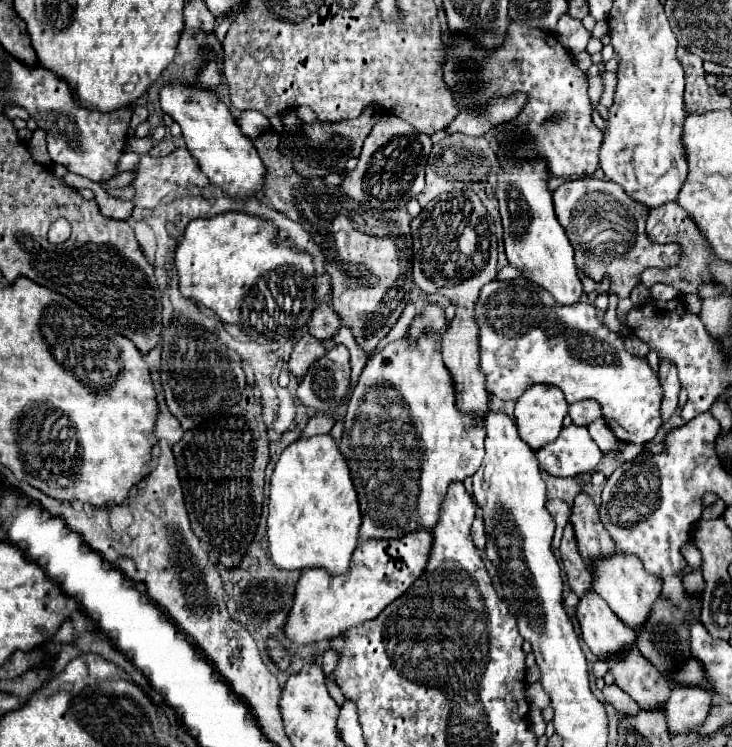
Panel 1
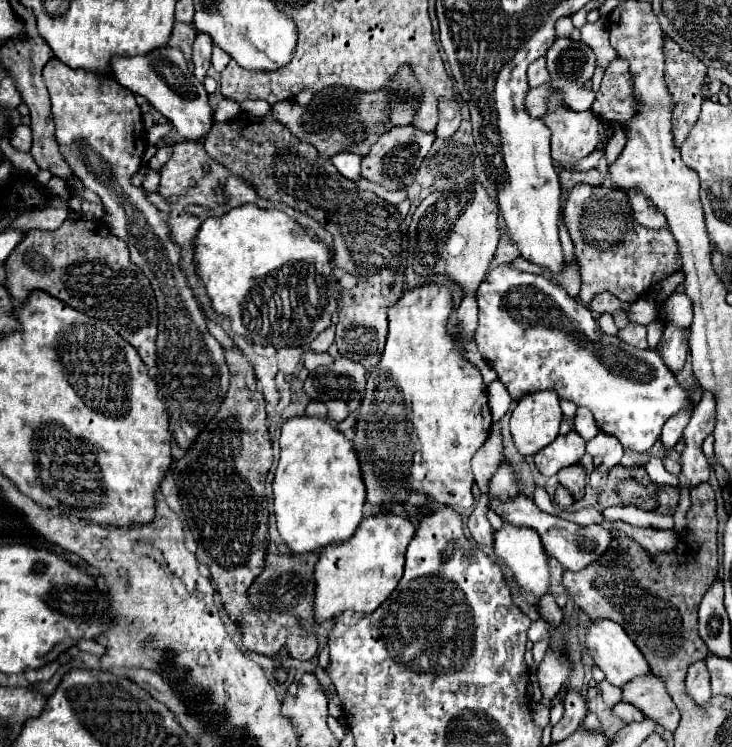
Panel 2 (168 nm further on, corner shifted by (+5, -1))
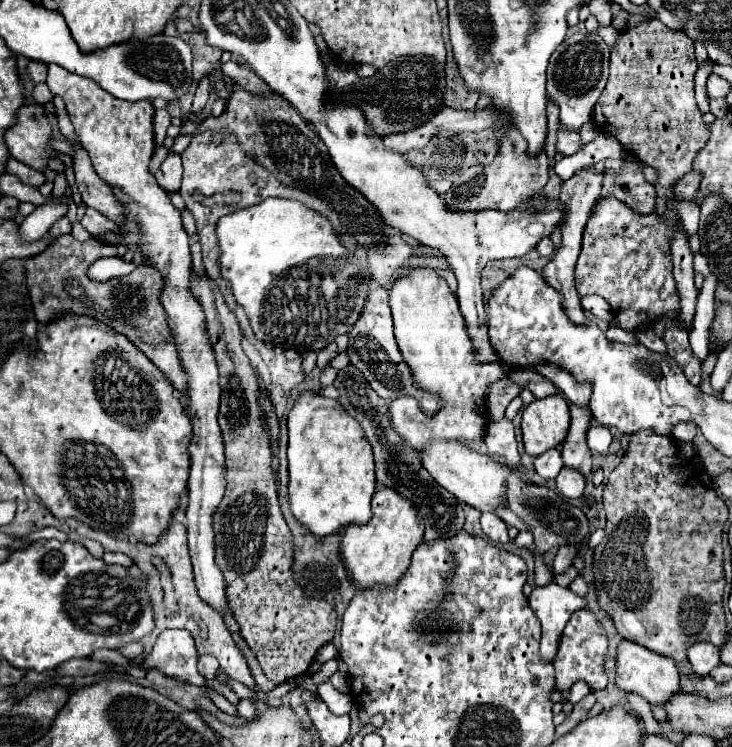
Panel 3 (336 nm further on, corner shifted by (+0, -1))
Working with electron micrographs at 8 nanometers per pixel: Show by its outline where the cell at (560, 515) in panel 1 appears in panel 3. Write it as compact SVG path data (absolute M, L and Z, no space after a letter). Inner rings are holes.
M564 467L558 477L556 477L556 487L558 491L568 497L568 499L576 499L582 495L584 491L584 485L586 485L586 479L582 473L578 473L576 469L570 469L570 467Z

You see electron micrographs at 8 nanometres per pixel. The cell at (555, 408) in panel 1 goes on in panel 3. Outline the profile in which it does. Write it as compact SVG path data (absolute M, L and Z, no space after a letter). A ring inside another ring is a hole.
M562 395L536 399L522 411L522 437L528 455L538 457L566 439L570 427L568 401Z

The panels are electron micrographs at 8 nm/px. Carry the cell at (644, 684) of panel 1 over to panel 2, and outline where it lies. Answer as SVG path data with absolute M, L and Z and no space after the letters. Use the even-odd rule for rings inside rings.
M647 673L641 677L635 677L621 687L623 701L635 705L645 717L657 721L669 731L677 729L679 723L679 711L667 693L667 687L663 685L661 677L655 673Z

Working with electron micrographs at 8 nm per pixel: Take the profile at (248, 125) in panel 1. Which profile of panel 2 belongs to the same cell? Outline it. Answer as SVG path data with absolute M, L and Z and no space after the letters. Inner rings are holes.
M221 101L215 109L215 121L219 123L227 123L227 121L233 121L237 115L241 113L241 107L239 103L233 103L233 101Z

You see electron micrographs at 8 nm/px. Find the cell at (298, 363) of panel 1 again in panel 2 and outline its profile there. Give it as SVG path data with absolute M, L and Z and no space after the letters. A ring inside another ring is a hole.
M305 349L305 353L303 353L303 365L305 365L309 371L313 371L317 365L325 365L325 363L329 363L329 361L333 361L333 357L329 357L327 353L315 353L315 351L311 351L311 349Z

